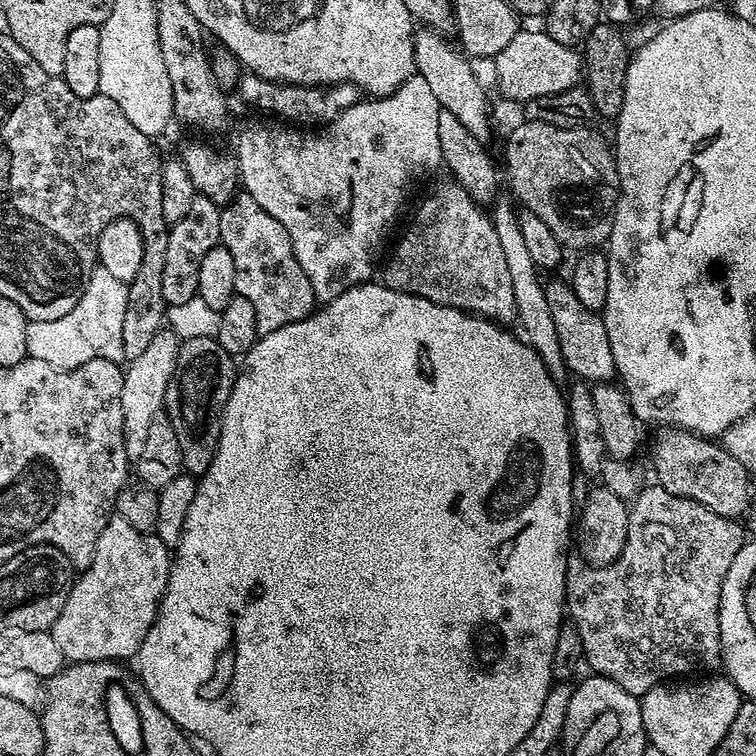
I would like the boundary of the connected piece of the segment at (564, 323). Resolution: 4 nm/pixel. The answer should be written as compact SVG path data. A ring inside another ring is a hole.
M554 280L544 284L547 305L554 318L555 331L558 334L559 348L569 373L577 374L579 379L592 384L603 384L617 375L614 362L614 350L610 350L610 334L604 325L603 315L590 310L574 294L571 283Z

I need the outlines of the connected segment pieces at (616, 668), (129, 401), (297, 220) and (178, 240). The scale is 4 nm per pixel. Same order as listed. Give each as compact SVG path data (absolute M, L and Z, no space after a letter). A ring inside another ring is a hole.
M659 486L641 487L631 501L628 512L629 532L626 534L625 548L612 564L595 567L579 554L568 556L568 569L564 581L564 603L571 623L576 625L578 634L582 634L582 650L587 667L592 667L589 669L595 675L608 676L614 682L618 682L618 686L622 686L622 690L639 698L647 694L655 684L663 684L673 678L684 678L687 677L684 676L687 672L696 672L699 668L712 668L715 664L717 667L721 663L718 610L720 609L722 582L726 578L726 570L730 570L730 562L734 562L734 554L738 554L738 550L742 550L742 546L746 543L746 528L740 520L731 520L722 514L714 514L714 510L706 510L706 506L702 506L702 502L675 496Z
M165 326L158 334L154 334L154 339L150 341L150 347L146 351L138 354L138 358L127 361L122 382L122 422L129 461L134 462L138 454L142 454L150 421L154 419L154 414L158 414L163 409L164 395L176 369L181 343L182 340L172 332L171 328Z
M414 74L388 96L361 99L315 130L301 130L296 126L285 126L280 122L272 122L276 124L256 124L241 134L240 141L237 142L236 148L234 147L234 155L236 165L240 167L240 182L243 191L250 193L254 202L258 202L258 206L262 206L262 210L266 210L266 214L278 218L278 222L282 222L282 226L286 226L286 234L290 234L294 254L298 258L302 270L306 270L306 278L310 278L310 286L314 286L317 301L327 302L338 298L348 288L352 288L355 284L363 284L369 279L368 256L375 254L376 247L380 244L380 236L368 228L386 227L399 214L400 207L403 206L404 199L407 198L408 191L412 188L412 180L418 179L419 176L428 176L436 167L438 169L441 167L442 145L438 143L438 114L441 110L438 98L434 98L426 78Z
M197 194L187 214L169 227L166 266L162 273L162 298L165 305L179 306L197 297L198 269L202 266L202 258L206 258L206 253L220 243L220 210L221 205Z

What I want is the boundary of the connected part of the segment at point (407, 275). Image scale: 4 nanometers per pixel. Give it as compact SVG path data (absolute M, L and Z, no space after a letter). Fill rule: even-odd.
M447 183L438 185L413 214L412 225L401 234L384 268L382 282L390 290L414 294L442 306L471 312L483 320L495 320L501 326L511 325L517 319L513 283L510 282L509 267L506 266L491 215L474 198L470 198L470 194L466 194L462 185Z

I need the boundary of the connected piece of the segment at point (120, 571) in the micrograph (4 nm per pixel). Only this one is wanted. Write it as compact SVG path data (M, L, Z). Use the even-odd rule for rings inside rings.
M113 515L98 537L98 546L94 546L94 558L90 566L75 577L72 587L68 590L66 602L50 629L65 661L77 664L124 662L127 661L127 656L128 659L135 657L150 626L156 620L156 612L168 585L168 571L171 568L169 545L163 544L153 533L134 530L130 522L126 522L121 516Z

